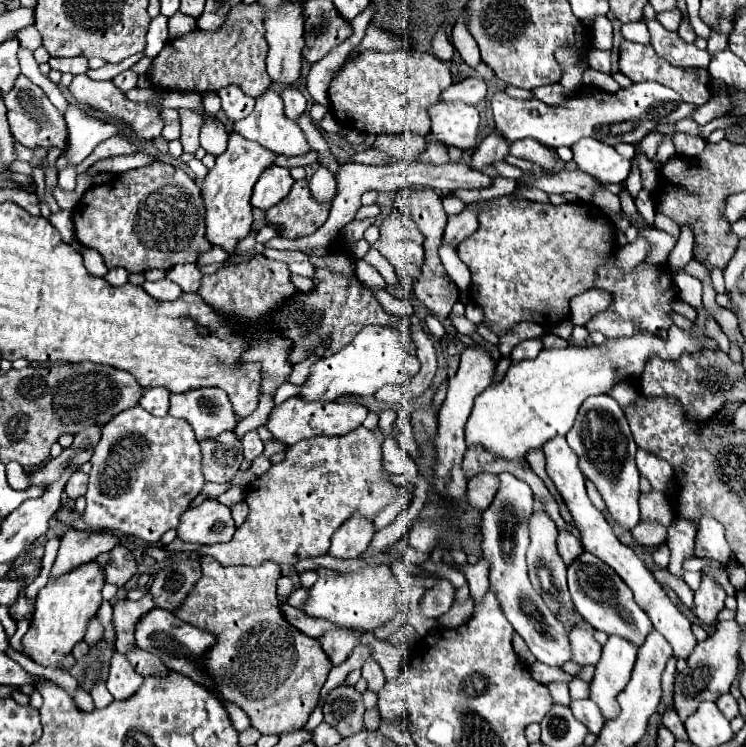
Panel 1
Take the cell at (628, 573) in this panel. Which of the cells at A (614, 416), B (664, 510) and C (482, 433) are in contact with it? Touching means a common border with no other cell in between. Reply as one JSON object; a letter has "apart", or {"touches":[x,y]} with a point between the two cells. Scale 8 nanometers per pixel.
{"A":{"touches":[577,457]},"B":"apart","C":{"touches":[551,439]}}

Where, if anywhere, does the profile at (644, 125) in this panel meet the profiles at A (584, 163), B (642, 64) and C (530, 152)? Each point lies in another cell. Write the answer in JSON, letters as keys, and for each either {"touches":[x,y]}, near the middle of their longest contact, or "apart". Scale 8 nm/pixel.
{"A":{"touches":[594,139]},"B":{"touches":[668,87]},"C":{"touches":[533,140]}}

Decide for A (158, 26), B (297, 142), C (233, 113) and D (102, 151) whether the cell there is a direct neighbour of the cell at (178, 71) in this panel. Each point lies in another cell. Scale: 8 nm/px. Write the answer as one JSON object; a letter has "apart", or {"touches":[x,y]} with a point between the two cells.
{"A":{"touches":[161,49]},"B":{"touches":[262,92]},"C":{"touches":[239,88]},"D":"apart"}

